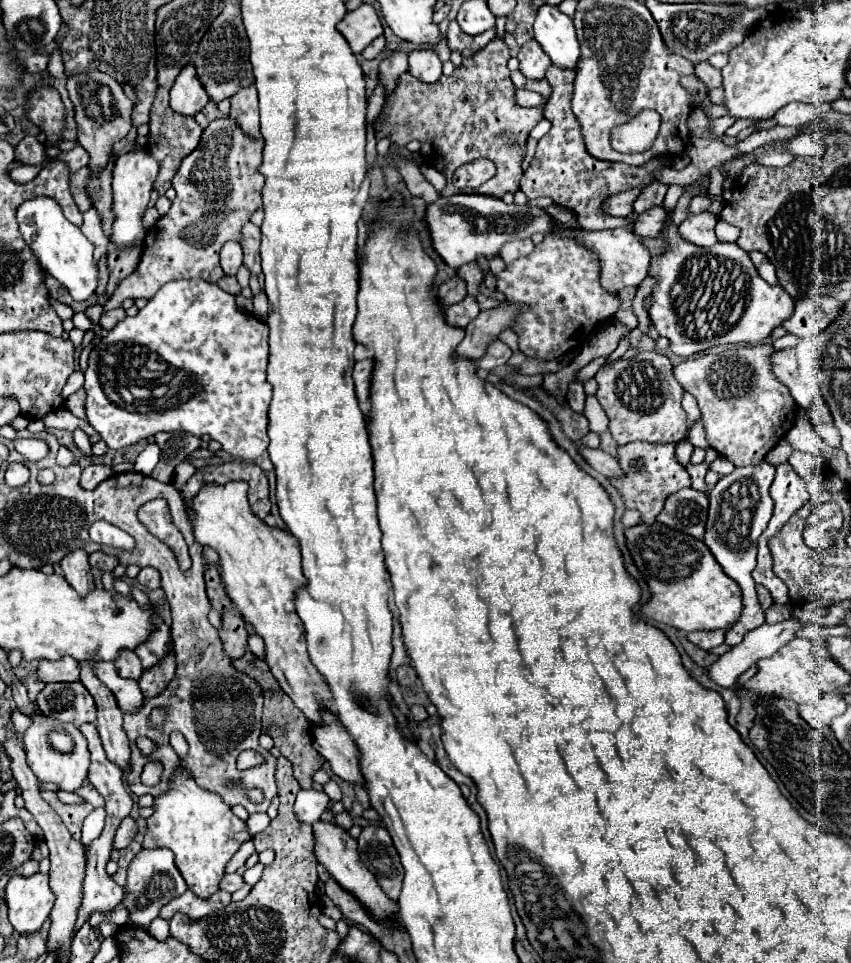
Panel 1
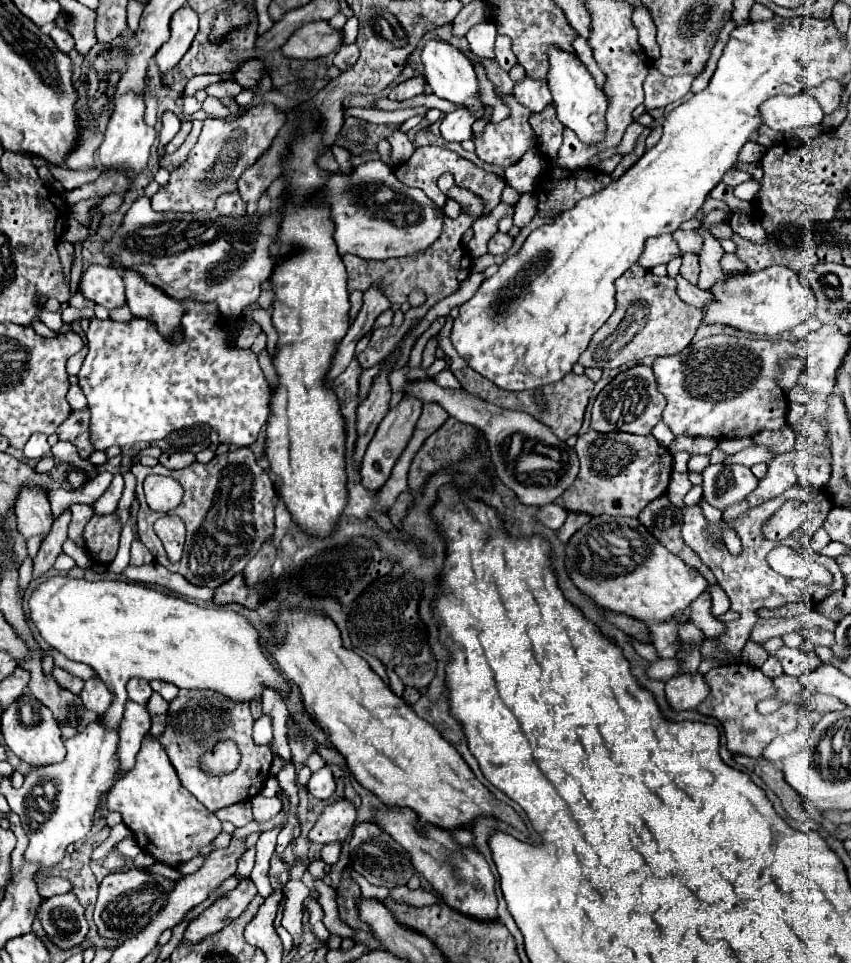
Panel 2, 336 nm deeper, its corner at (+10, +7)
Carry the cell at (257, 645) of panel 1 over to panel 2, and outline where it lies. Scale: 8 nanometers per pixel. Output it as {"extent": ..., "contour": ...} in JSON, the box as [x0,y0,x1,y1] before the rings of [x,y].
{"extent":[254,715,272,745],"contour":[[[262,715],[254,723],[254,743],[256,745],[268,745],[272,741],[272,723],[266,715]]]}

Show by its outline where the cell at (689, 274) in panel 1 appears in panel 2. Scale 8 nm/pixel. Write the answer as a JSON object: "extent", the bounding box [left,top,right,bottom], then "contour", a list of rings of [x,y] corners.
{"extent":[706,265,816,337],"contour":[[[772,265],[758,273],[750,271],[742,277],[726,277],[724,283],[714,285],[712,295],[716,301],[706,307],[706,323],[724,323],[734,329],[770,337],[792,331],[796,325],[816,313],[816,295],[812,289],[800,283],[798,273],[782,265]]]}

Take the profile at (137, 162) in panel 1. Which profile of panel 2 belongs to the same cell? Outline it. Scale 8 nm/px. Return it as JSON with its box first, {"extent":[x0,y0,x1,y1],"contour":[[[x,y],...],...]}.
{"extent":[66,93,156,205],"contour":[[[124,93],[122,97],[116,99],[114,103],[114,113],[108,121],[108,127],[106,127],[106,133],[104,133],[104,141],[100,145],[100,161],[104,165],[110,165],[112,169],[104,175],[100,175],[98,181],[90,183],[90,185],[84,185],[76,191],[68,191],[66,193],[66,201],[70,205],[78,203],[80,199],[88,199],[88,197],[94,197],[94,195],[110,195],[110,193],[124,193],[130,189],[130,181],[128,181],[128,175],[124,173],[126,169],[134,169],[136,177],[144,171],[146,163],[148,163],[148,155],[150,155],[150,149],[156,141],[156,131],[154,127],[148,127],[144,123],[144,111],[146,111],[146,105],[144,105],[144,99],[142,95],[136,95],[136,93]]]}

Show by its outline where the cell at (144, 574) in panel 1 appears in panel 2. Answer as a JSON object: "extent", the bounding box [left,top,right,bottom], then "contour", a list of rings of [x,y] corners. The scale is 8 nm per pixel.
{"extent":[130,539,152,565],"contour":[[[134,539],[132,541],[132,549],[130,549],[130,565],[146,565],[146,563],[152,563],[152,555],[150,551],[142,545],[142,541]]]}

